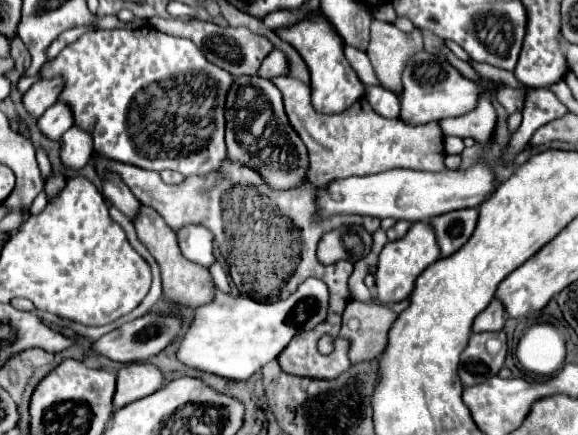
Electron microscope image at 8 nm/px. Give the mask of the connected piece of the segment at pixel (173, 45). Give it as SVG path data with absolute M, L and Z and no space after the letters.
M141 26L135 30L93 30L93 32L85 32L83 36L79 36L79 40L75 40L73 44L69 44L67 48L61 50L61 54L53 60L47 60L41 66L41 78L63 78L65 86L59 94L61 102L67 102L67 106L73 112L73 120L75 126L89 132L93 138L93 148L95 152L99 152L105 158L123 162L123 164L133 164L145 170L177 170L183 176L205 176L211 172L221 170L225 158L227 158L227 148L225 148L225 118L223 118L223 98L231 86L231 74L227 74L225 70L221 70L219 66L207 62L203 58L203 52L187 38L177 38L177 36L169 36L163 32L157 32L151 26Z

